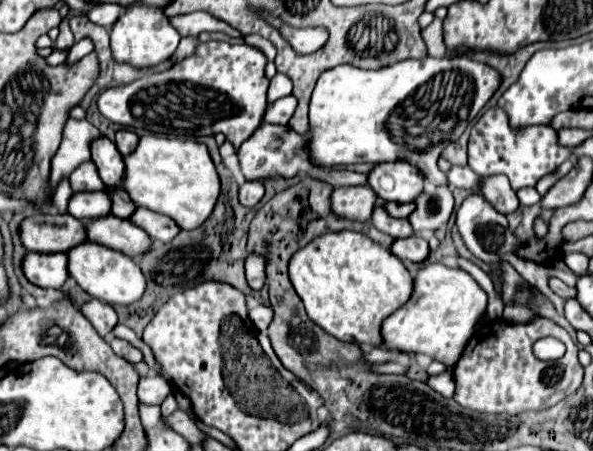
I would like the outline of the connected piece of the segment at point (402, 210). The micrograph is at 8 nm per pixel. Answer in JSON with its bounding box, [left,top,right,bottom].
[383,202,415,218]

